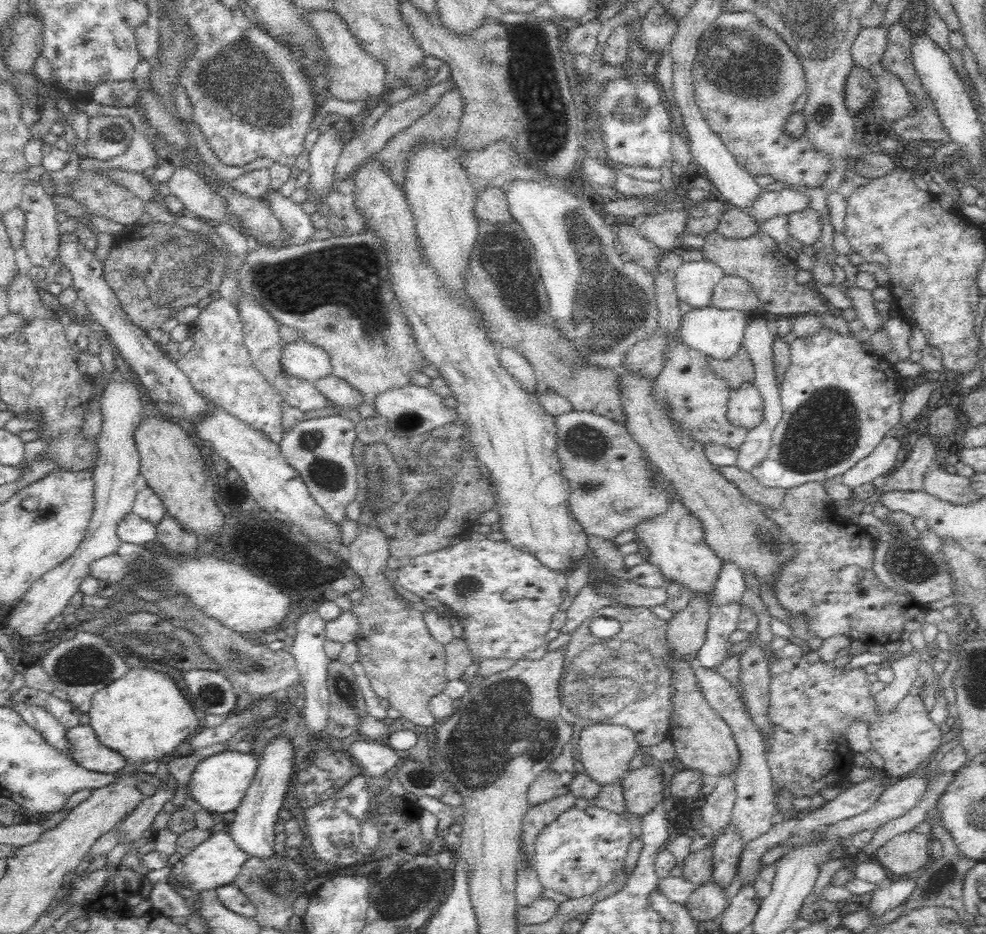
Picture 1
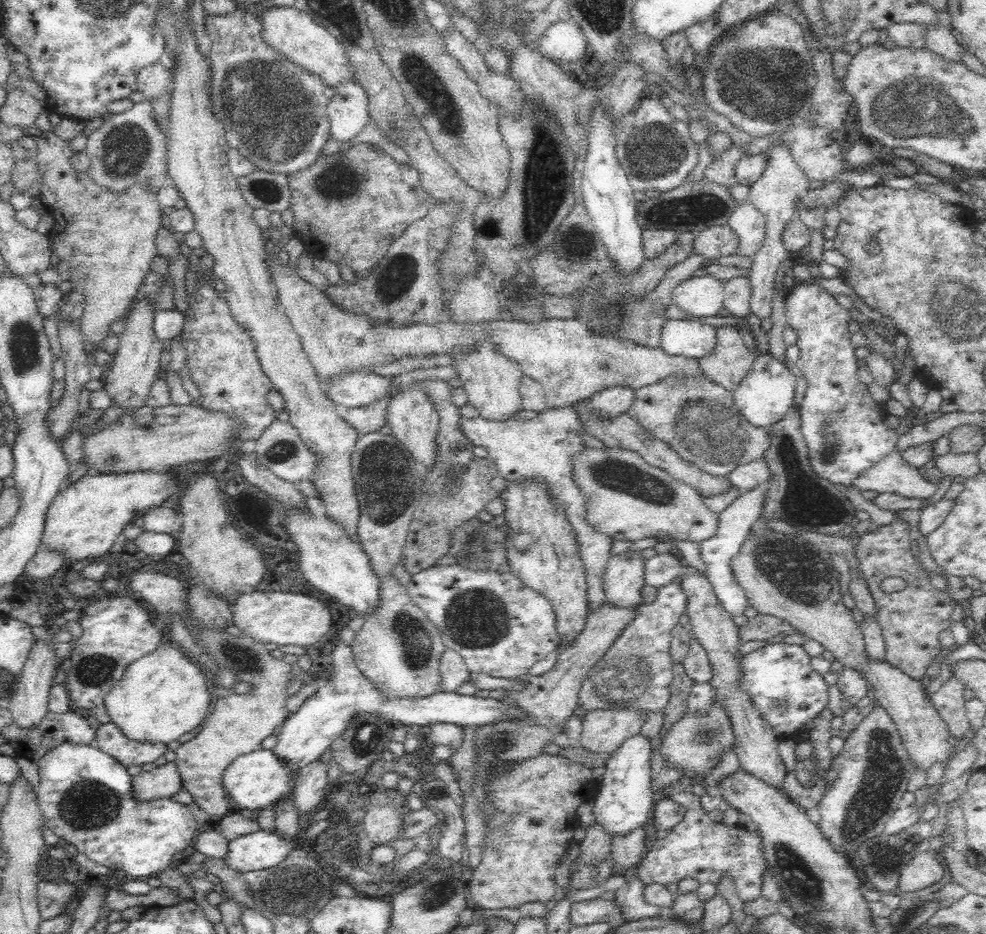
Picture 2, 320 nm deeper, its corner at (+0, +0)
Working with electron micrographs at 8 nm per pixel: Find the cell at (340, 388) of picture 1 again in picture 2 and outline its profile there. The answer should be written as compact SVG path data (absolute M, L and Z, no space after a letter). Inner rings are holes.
M384 399L367 407L348 409L345 421L359 434L380 433L380 430L389 425L389 400Z

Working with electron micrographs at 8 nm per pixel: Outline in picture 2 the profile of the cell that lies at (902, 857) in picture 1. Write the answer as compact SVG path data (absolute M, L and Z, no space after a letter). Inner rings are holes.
M917 854L902 870L898 890L905 896L909 892L928 888L944 878L944 868L939 854Z

